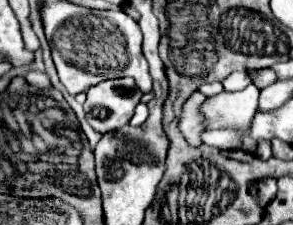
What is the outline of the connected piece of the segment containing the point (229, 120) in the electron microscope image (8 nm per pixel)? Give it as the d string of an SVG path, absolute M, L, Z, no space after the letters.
M251 83L243 91L223 91L215 97L211 97L203 105L203 115L207 121L207 129L249 129L251 119L257 111L257 101L259 101L259 89Z

